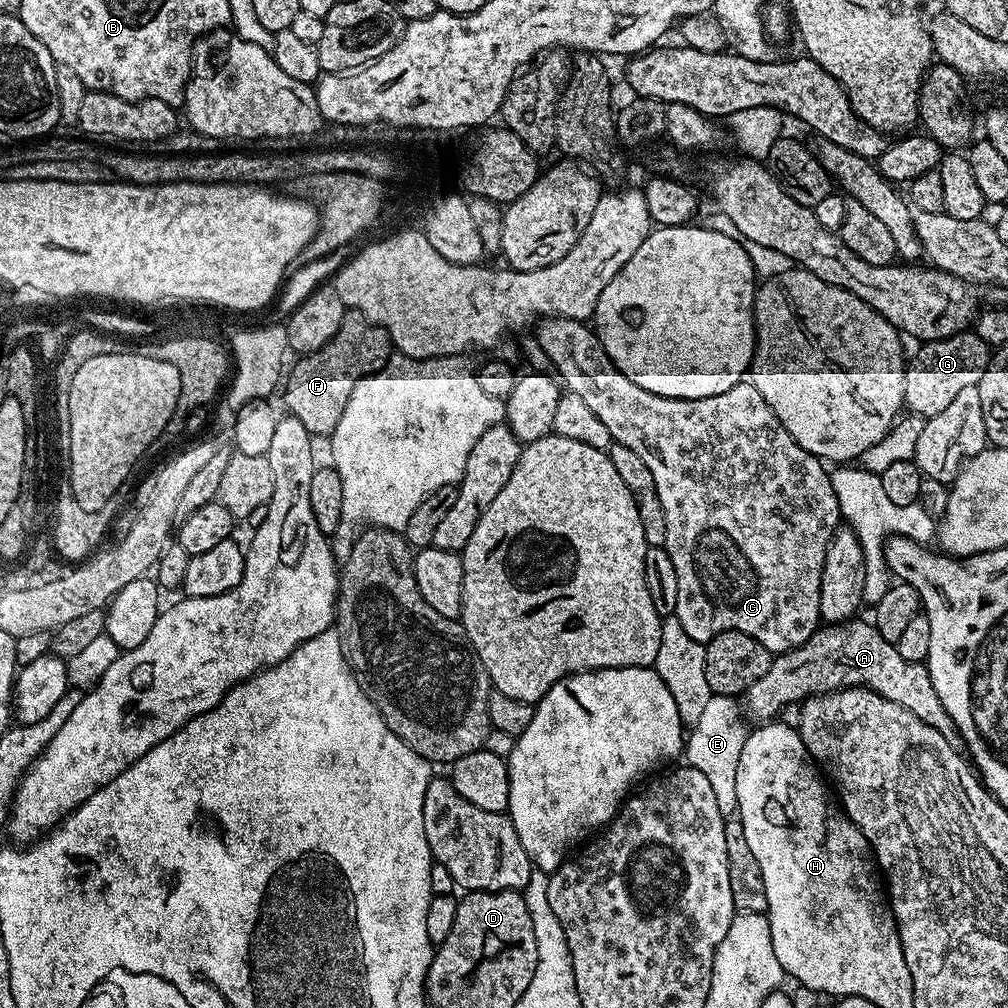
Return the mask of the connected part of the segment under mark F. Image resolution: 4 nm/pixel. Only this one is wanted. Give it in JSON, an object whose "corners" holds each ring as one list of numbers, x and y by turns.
{"corners":[[345,311,342,326,338,326,338,334,334,334,334,338,330,338,330,342,326,342,326,346,322,346,316,352,301,355,297,359,300,361,292,369,287,369,288,389,284,392,284,404,288,407,287,415,298,418,298,422,302,422,302,426,312,433,313,437,331,437,338,426,338,418,342,418,342,410,346,410,346,402,350,402,350,390,354,390,354,386,362,378,385,371,389,367,388,359,391,356,394,356,394,345,385,328,378,326,373,320,366,319,360,312]]}

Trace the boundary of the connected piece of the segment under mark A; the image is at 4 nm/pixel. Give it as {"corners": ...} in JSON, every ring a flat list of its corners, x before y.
{"corners":[[860,618,821,626,811,638,802,642,802,646,779,653,770,670,766,670,766,674,762,674,762,678,743,693,742,704,747,715,749,712,754,719,760,720,756,722,768,722,779,717,780,711,791,703,800,704,809,696,838,692,842,688,868,688,902,706,902,710,910,710,910,714,914,714,914,718,922,718,926,726,934,726,950,746,961,747,960,732,950,714,946,714,946,706,942,706,942,698,938,698,934,682,930,682,927,663,906,662,906,658,898,654,895,644,886,642,886,638,878,634,875,623,868,621,867,624]]}

